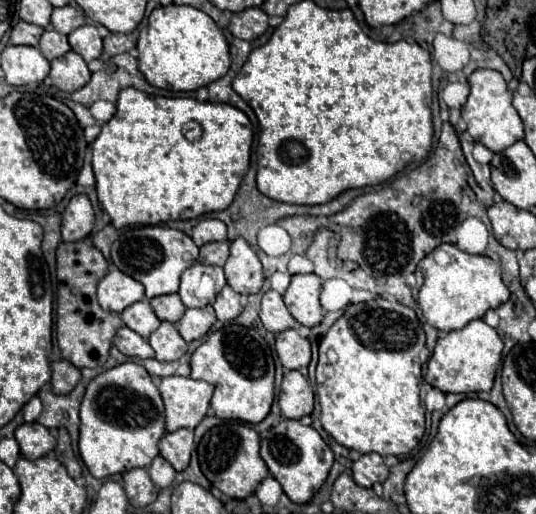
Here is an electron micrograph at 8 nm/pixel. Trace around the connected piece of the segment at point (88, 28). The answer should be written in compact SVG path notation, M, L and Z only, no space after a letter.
M83 25L79 29L75 29L69 35L69 45L75 53L79 53L87 63L93 59L101 57L103 45L101 45L101 37L95 25Z

